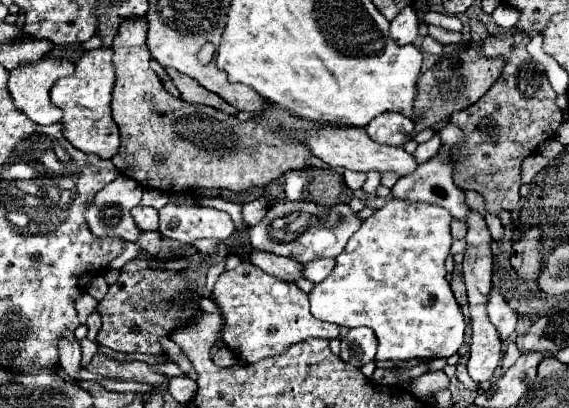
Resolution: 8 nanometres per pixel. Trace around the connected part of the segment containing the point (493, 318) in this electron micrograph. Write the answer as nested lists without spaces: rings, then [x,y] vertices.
[[[492,286],[490,302],[488,302],[488,316],[490,316],[490,322],[496,326],[498,336],[502,340],[506,340],[516,330],[518,314],[508,306],[508,302],[506,302],[504,294],[498,290],[498,286]]]

